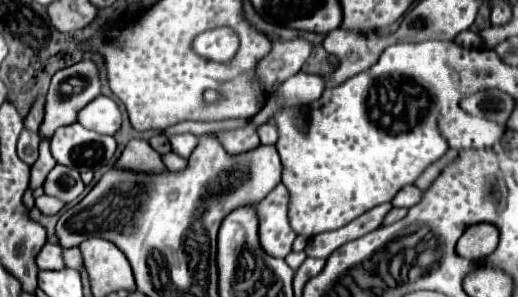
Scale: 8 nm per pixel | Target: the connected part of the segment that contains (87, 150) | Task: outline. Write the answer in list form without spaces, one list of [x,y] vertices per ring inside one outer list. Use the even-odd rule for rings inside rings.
[[[78,122],[58,128],[50,140],[50,152],[58,164],[82,170],[98,170],[110,164],[116,152],[114,136],[86,130]]]

